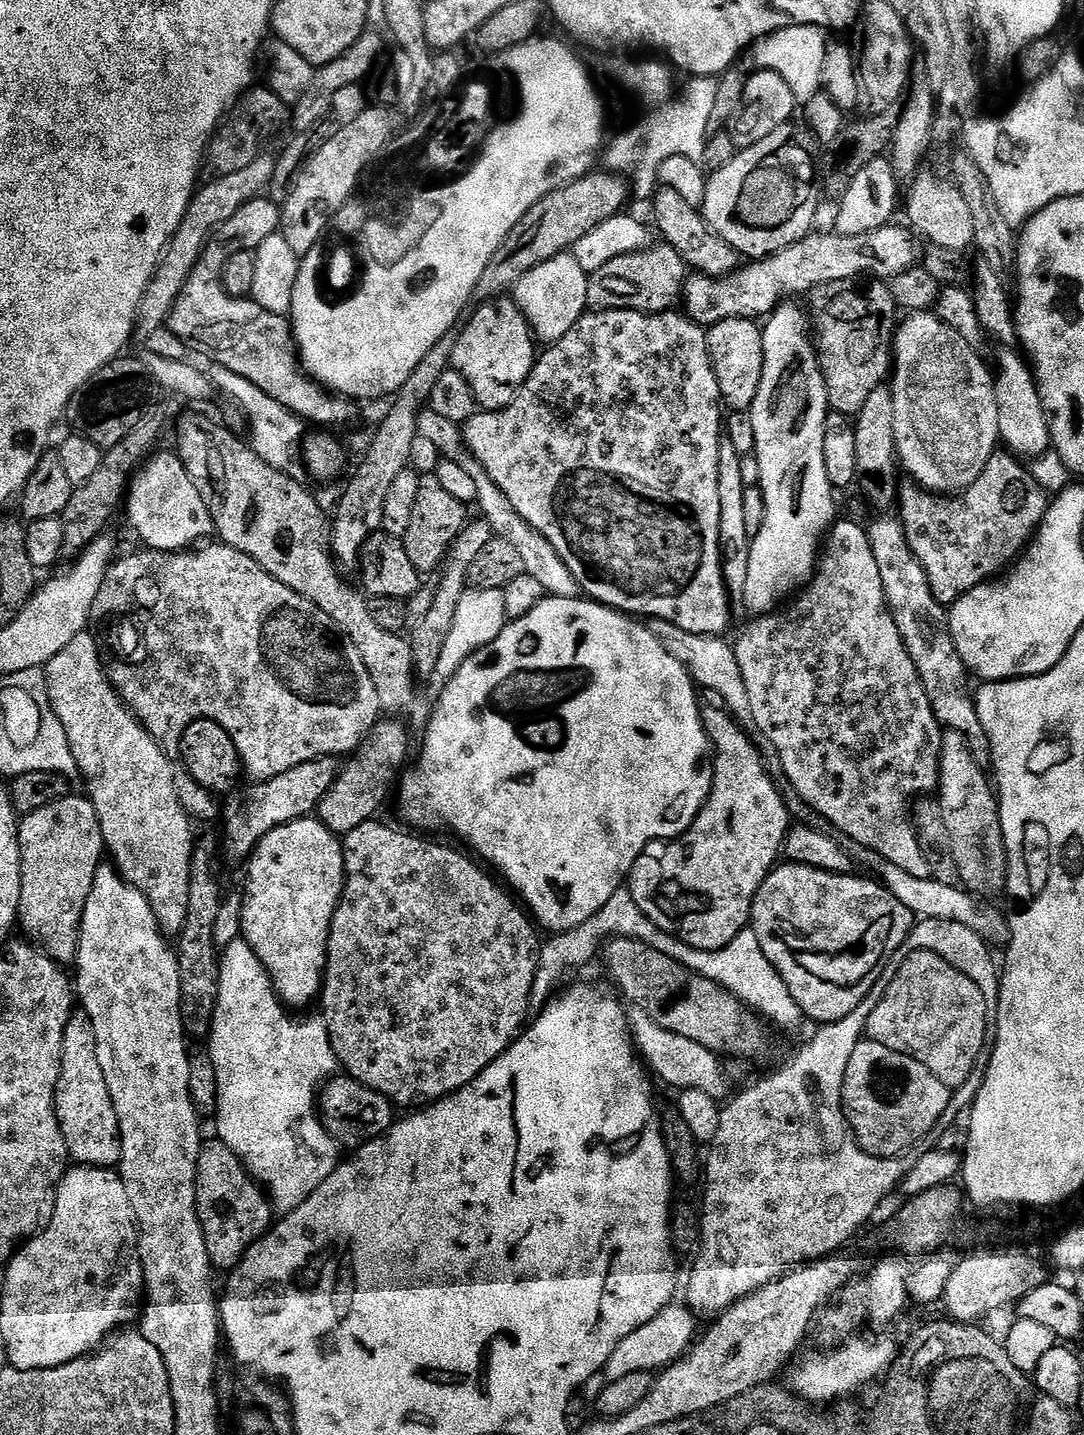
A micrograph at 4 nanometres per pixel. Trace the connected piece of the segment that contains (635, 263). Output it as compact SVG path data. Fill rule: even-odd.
M663 242L653 243L643 252L631 252L614 262L606 262L602 270L591 273L588 277L588 308L603 310L630 310L659 314L681 303L684 294L684 281L690 272L684 259L670 245Z

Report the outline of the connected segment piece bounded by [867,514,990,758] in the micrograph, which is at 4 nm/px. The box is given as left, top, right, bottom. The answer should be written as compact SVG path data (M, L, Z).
M888 514L876 519L880 520L869 523L867 529L874 558L881 570L885 598L901 632L902 642L917 667L918 678L929 696L936 720L947 731L967 736L968 744L977 757L987 757L990 752L988 738L984 735L984 727L978 718L973 689L968 689L968 667L962 662L954 646L954 638L950 634L945 605L940 604L938 598L934 598L926 570L922 570L918 558L914 558L914 550L910 550L904 526L899 519Z

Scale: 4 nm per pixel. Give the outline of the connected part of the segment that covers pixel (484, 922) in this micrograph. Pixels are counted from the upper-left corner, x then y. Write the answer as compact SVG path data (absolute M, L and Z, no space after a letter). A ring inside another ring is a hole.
M373 818L362 822L362 826L345 832L342 836L344 894L340 898L340 905L334 910L332 929L328 931L328 957L324 967L324 986L320 989L318 1005L320 1004L321 1010L324 1011L322 1019L328 1031L330 1046L336 1055L337 1065L347 1075L353 1076L370 1090L382 1094L387 1100L391 1100L393 1105L424 1106L429 1102L443 1100L445 1096L451 1096L459 1088L465 1088L471 1080L476 1080L478 1074L482 1074L482 1070L486 1070L490 1062L497 1060L520 1035L529 1019L528 1012L530 1013L532 1008L532 991L540 961L542 940L541 937L536 937L537 929L526 915L525 909L515 899L512 901L483 872L485 869L475 859L467 860L462 853L455 852L444 844L431 844L430 841L423 840L420 837L423 835L420 834L407 836L406 833L399 832L388 824L379 824L378 821L379 819Z

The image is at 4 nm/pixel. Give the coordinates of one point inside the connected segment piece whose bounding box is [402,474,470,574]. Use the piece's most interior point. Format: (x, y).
(438, 518)

